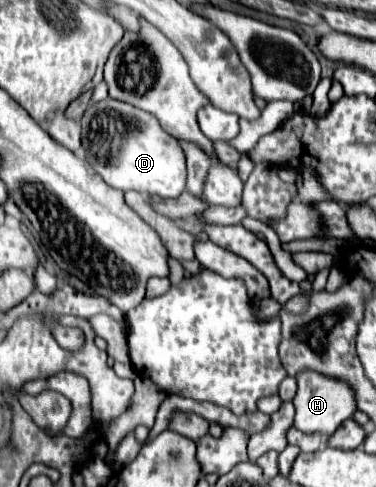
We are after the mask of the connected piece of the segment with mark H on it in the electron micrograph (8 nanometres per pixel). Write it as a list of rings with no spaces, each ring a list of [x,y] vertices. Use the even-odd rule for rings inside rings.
[[[312,371],[298,373],[296,381],[298,381],[298,393],[294,397],[294,407],[296,407],[294,427],[298,431],[302,431],[306,435],[320,433],[324,439],[328,439],[356,411],[354,393],[342,381],[334,381],[334,379],[328,379],[324,375],[312,373]]]

